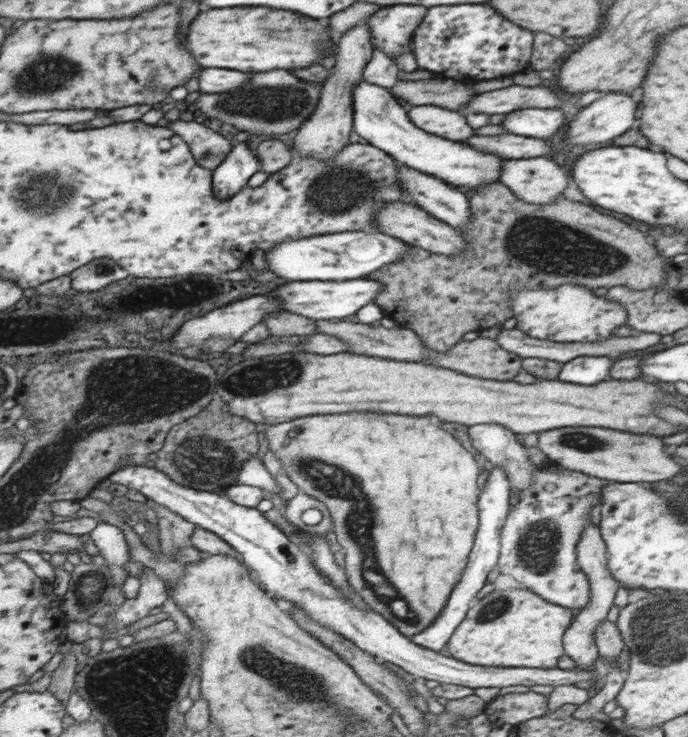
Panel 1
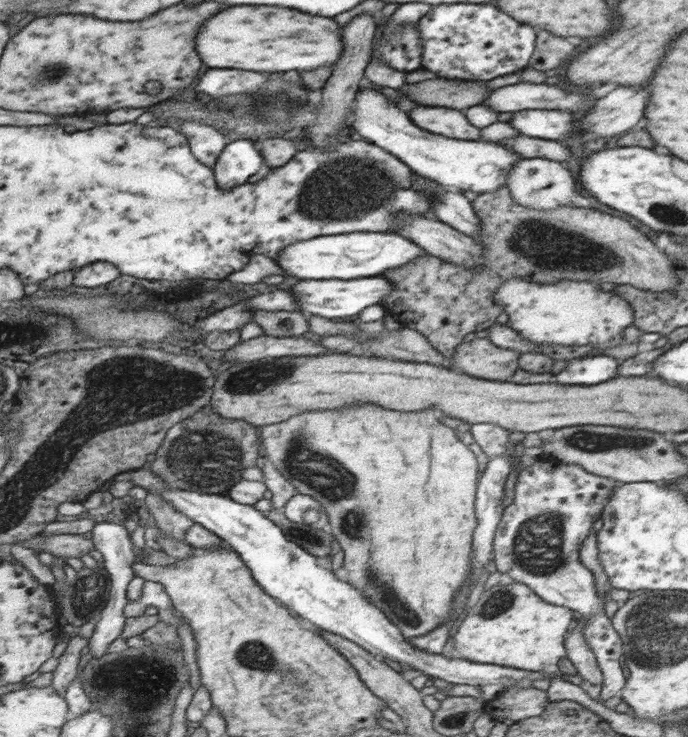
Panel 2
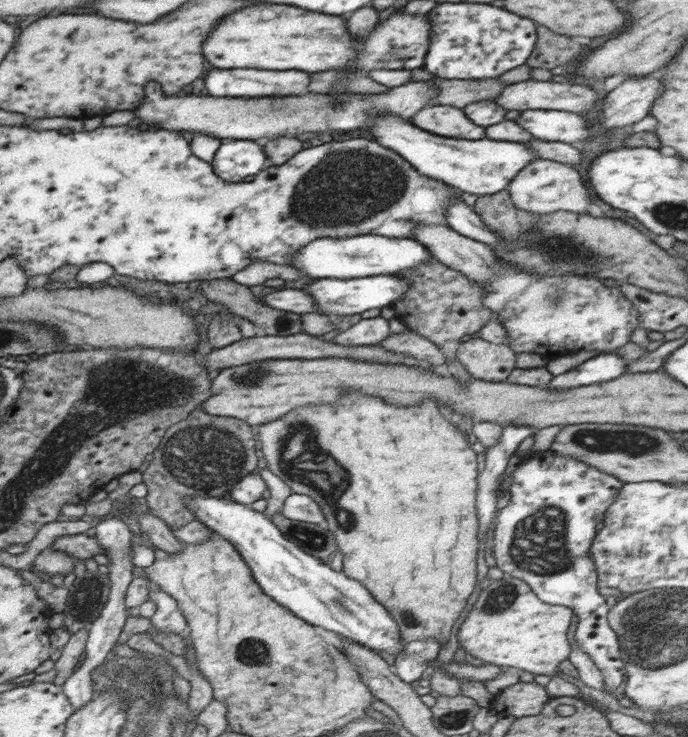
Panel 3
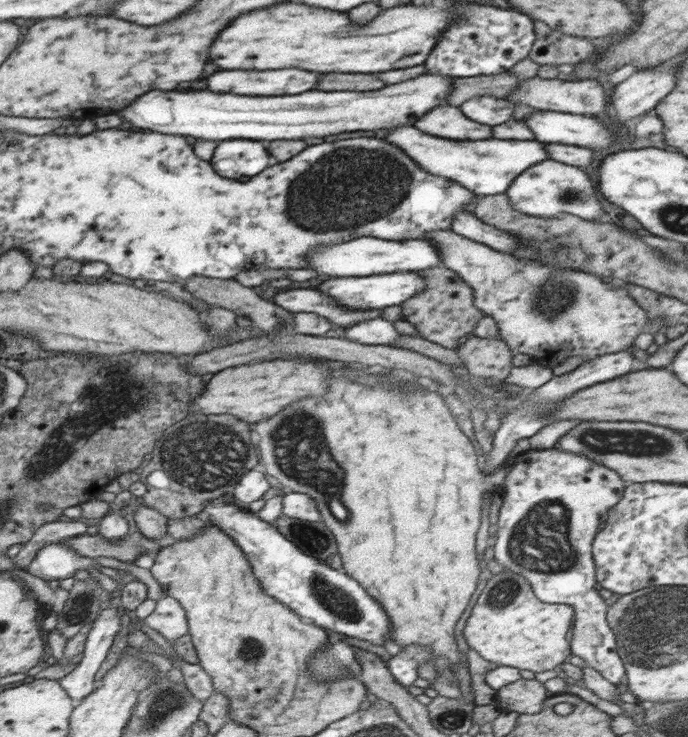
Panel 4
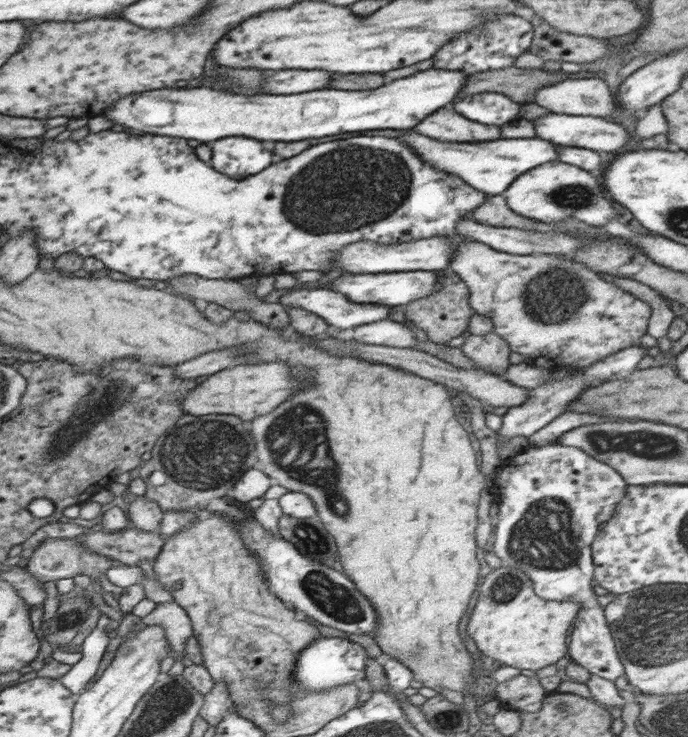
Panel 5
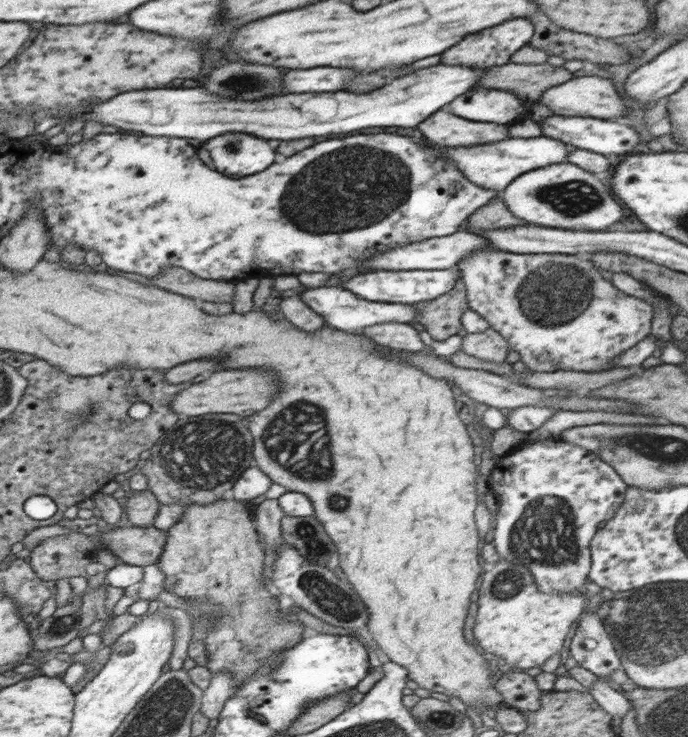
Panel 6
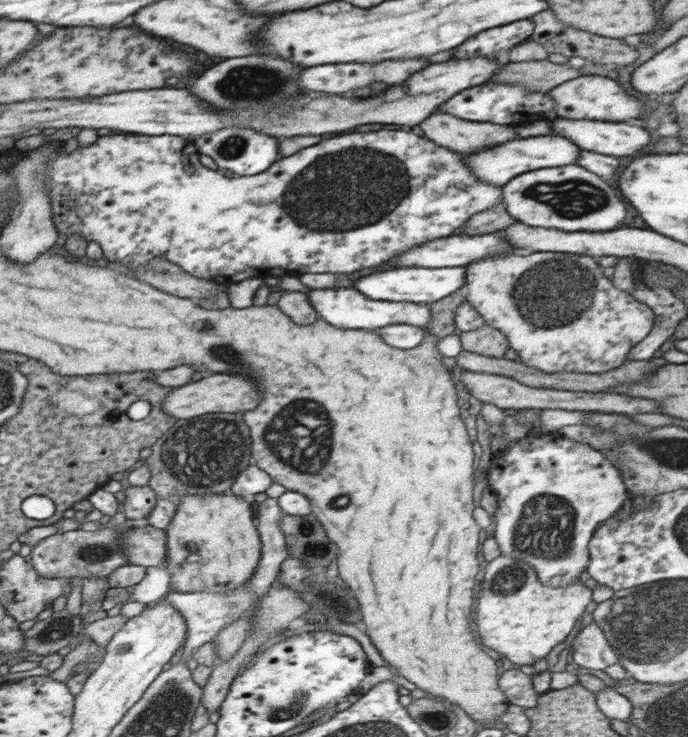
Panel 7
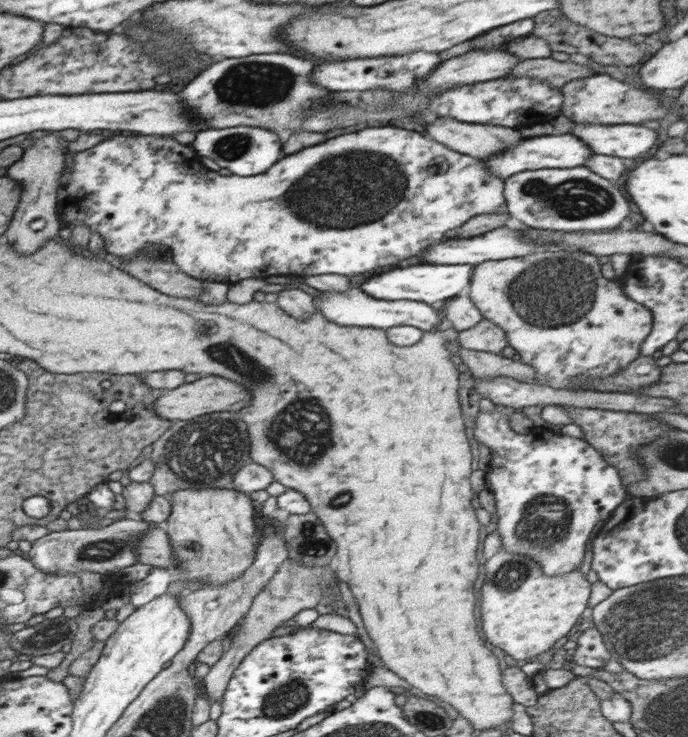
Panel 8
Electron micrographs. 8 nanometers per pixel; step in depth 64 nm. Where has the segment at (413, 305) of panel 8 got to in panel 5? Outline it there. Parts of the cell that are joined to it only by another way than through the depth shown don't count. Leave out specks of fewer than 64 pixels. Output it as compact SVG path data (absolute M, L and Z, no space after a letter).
M321 287L287 292L279 296L278 302L284 306L304 306L304 309L320 314L328 324L340 330L350 330L368 322L389 319L392 314L391 306L350 302L344 294Z

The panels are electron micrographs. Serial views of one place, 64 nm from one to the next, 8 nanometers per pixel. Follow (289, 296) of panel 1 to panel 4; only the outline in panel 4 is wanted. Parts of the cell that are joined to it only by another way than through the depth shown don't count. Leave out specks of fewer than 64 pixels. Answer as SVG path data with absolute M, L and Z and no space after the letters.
M421 272L374 274L374 276L362 276L362 278L332 278L322 282L314 289L318 289L324 295L334 296L342 306L348 308L383 309L388 306L402 305L408 298L418 294L420 290L426 288L426 279Z

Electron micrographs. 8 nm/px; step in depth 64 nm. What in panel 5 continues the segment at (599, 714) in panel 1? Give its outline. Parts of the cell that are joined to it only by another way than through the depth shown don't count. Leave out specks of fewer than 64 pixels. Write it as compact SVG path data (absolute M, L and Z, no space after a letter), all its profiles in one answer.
M557 442L547 446L530 445L530 448L525 448L518 456L502 462L496 472L500 481L500 505L498 522L493 530L492 551L500 558L502 564L524 571L530 577L538 597L580 602L575 630L570 636L568 647L570 658L592 675L615 682L619 676L624 676L625 669L617 651L616 640L605 618L605 608L592 590L595 566L591 546L594 537L598 535L600 524L613 516L617 504L624 498L626 482L618 471L598 462L590 454Z

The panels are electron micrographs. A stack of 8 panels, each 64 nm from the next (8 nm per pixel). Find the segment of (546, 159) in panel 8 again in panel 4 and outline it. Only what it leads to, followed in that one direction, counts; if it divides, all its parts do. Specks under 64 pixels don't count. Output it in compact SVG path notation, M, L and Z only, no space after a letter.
M398 126L386 130L388 135L382 139L400 147L420 168L436 176L452 179L477 196L506 193L510 183L526 168L548 158L544 144L538 140L446 140L426 134L415 126Z

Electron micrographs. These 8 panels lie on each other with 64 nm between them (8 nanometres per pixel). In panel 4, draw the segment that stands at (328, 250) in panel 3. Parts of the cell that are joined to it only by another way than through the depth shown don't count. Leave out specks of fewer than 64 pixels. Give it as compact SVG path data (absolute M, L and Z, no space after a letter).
M358 238L354 242L338 244L332 248L322 248L318 250L318 254L312 254L310 260L318 274L330 274L330 276L421 272L426 268L434 268L434 266L443 264L438 247L428 239L384 242L376 238Z

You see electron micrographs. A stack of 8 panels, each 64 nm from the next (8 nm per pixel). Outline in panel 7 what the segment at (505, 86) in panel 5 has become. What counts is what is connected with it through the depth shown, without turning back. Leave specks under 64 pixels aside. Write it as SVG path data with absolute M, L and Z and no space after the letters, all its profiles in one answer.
M548 59L530 60L506 63L489 82L522 83L530 91L545 93L580 75L580 69L573 68L569 63L555 64Z

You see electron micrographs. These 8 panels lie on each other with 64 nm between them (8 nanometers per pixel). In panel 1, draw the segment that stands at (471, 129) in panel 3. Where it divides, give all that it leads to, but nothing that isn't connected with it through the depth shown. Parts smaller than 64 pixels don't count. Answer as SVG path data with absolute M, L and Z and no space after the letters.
M434 105L413 106L408 118L418 128L453 141L468 140L476 136L473 128L468 126L466 118L460 112L446 110Z

